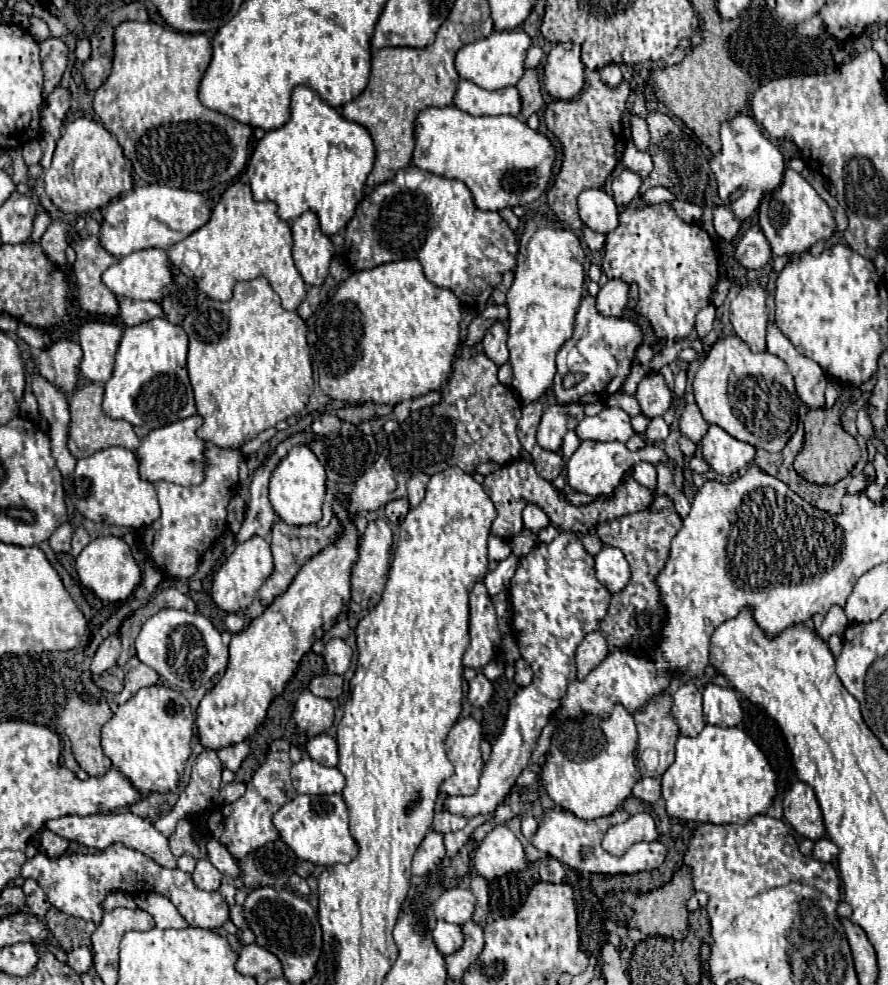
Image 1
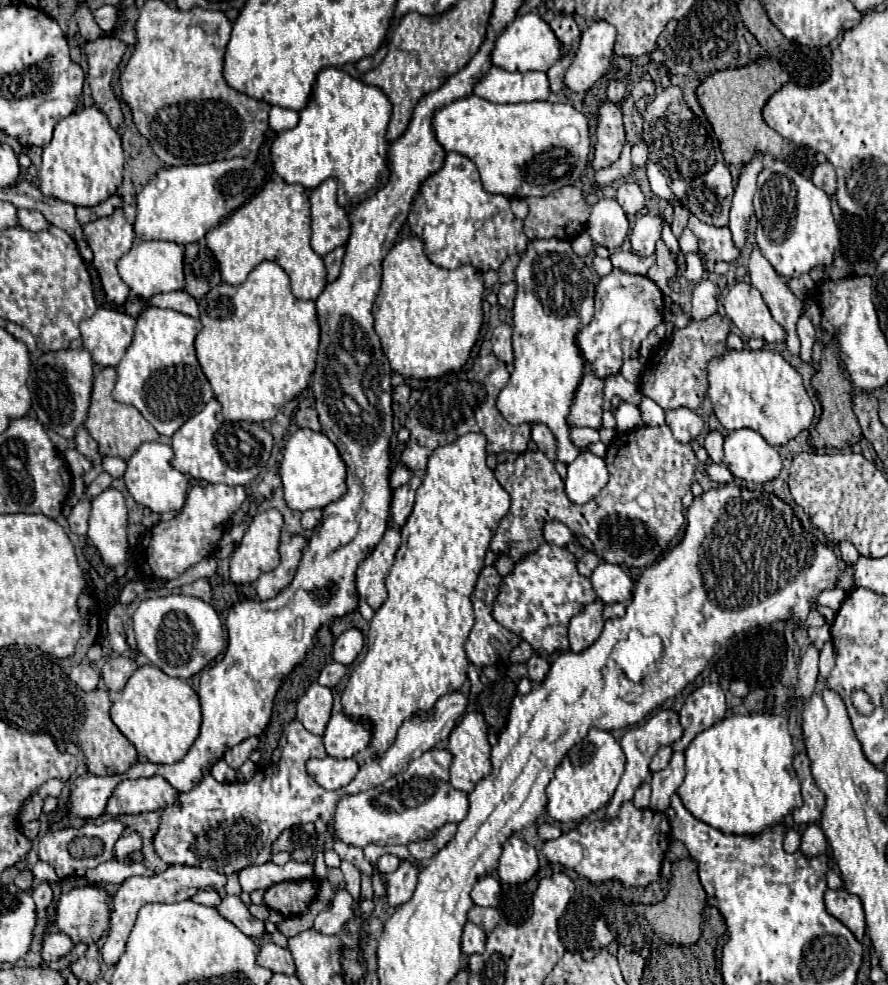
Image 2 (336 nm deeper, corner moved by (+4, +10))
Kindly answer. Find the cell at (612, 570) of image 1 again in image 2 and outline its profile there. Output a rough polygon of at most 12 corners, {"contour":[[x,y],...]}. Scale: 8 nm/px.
{"contour":[[600,561],[590,579],[598,599],[624,603],[632,579],[620,565]]}

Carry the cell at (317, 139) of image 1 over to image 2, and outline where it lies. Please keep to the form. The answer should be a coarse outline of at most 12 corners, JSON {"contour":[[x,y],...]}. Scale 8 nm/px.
{"contour":[[318,73],[270,145],[286,183],[338,181],[356,205],[388,181],[388,97]]}

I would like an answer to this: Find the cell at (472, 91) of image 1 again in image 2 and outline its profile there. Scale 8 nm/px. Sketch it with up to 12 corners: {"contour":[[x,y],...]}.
{"contour":[[490,67],[474,95],[492,103],[546,101],[540,71]]}

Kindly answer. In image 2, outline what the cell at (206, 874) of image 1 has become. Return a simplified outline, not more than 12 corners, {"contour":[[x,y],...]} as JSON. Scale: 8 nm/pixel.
{"contour":[[172,865],[130,877],[112,897],[100,949],[116,965],[146,903],[176,903],[202,889],[224,893],[214,869]]}

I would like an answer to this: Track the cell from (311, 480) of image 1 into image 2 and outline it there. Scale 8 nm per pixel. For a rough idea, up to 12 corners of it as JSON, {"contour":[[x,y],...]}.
{"contour":[[298,429],[280,463],[286,505],[324,509],[346,469],[324,433]]}

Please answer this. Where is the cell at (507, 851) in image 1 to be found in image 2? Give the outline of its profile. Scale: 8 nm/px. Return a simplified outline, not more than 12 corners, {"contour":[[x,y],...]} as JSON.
{"contour":[[512,835],[498,859],[504,883],[524,883],[538,869],[536,849]]}

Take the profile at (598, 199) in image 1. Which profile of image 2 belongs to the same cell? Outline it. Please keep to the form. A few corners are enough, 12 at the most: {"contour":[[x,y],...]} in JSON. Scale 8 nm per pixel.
{"contour":[[618,201],[592,207],[586,229],[594,243],[614,251],[630,225]]}

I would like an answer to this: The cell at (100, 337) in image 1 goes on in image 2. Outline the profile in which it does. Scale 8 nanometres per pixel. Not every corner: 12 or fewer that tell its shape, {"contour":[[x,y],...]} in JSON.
{"contour":[[100,307],[80,323],[84,349],[116,367],[132,343],[136,319]]}

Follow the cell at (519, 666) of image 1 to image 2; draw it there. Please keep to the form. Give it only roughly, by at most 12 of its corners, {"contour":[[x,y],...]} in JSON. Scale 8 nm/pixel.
{"contour":[[534,653],[528,659],[528,679],[540,683],[550,663]]}

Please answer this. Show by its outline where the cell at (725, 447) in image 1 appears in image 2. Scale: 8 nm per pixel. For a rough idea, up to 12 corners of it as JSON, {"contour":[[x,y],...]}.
{"contour":[[752,429],[724,439],[724,461],[744,481],[782,471],[778,451]]}

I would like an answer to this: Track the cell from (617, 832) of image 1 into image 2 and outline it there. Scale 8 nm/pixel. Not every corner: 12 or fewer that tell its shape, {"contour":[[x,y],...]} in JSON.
{"contour":[[640,785],[632,801],[638,809],[650,805],[650,785]]}

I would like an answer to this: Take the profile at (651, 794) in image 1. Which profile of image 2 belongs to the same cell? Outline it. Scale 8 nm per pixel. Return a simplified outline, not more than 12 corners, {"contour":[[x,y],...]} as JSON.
{"contour":[[684,753],[652,773],[652,811],[670,807],[684,781]]}

